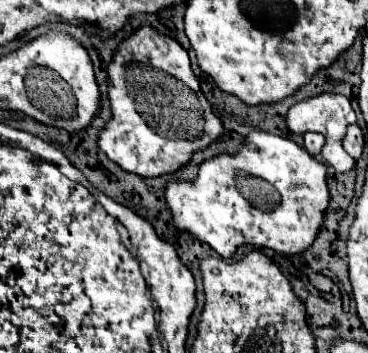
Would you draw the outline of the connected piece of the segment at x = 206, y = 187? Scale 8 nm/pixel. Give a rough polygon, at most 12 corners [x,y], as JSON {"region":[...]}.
{"region":[[250,128],[236,154],[170,180],[178,230],[230,258],[304,252],[326,166]]}

